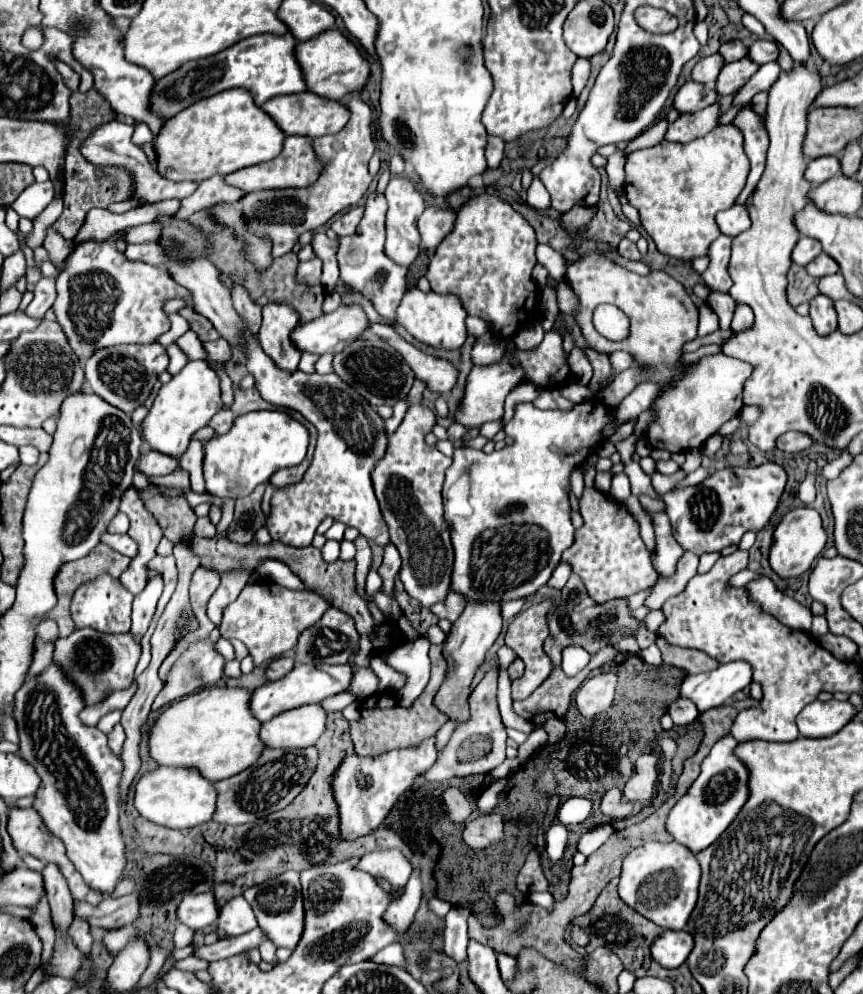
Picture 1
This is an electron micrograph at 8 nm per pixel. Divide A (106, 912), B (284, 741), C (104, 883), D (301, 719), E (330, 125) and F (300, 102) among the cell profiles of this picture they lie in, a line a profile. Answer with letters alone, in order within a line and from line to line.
A
B D
C
E F

